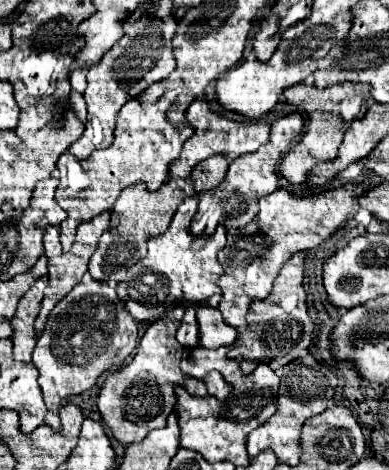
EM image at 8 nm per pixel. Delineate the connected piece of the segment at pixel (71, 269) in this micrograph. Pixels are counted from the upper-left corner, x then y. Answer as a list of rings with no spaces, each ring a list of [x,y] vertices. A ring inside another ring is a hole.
[[[49,226],[45,230],[43,244],[45,244],[45,256],[49,258],[49,286],[45,288],[43,306],[41,306],[41,312],[39,312],[34,322],[37,334],[41,334],[41,330],[43,330],[43,326],[45,326],[47,321],[47,316],[53,310],[53,306],[67,292],[71,292],[71,288],[77,286],[81,282],[83,274],[87,272],[87,262],[83,262],[83,258],[67,256],[67,252],[61,250],[59,230],[55,226]],[[51,262],[55,264],[57,270],[51,270]]]

